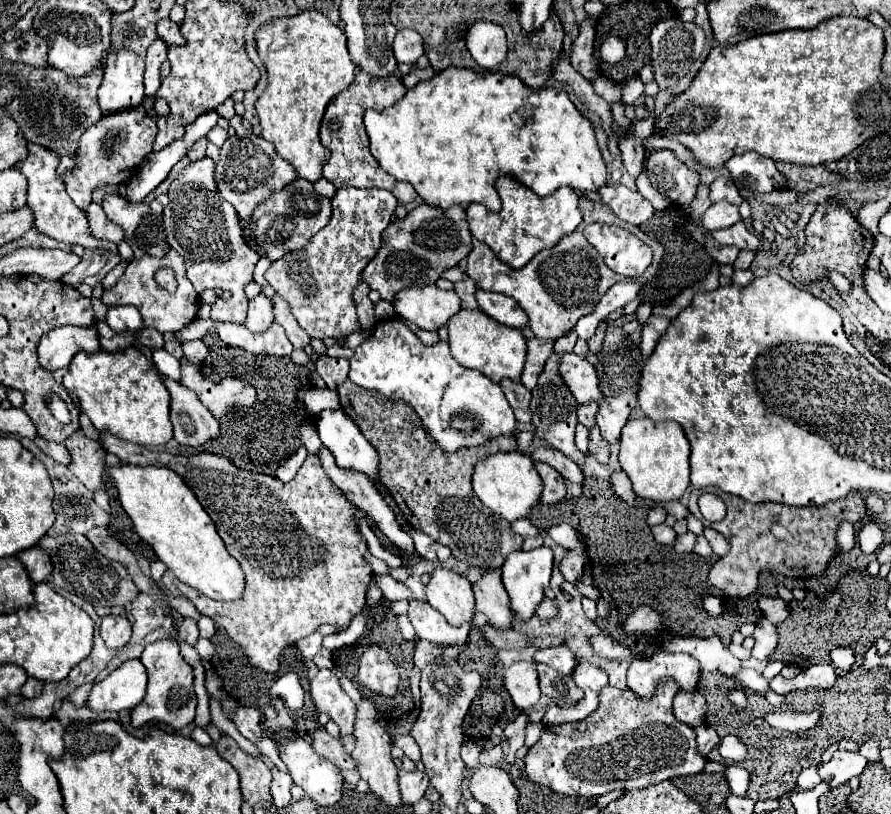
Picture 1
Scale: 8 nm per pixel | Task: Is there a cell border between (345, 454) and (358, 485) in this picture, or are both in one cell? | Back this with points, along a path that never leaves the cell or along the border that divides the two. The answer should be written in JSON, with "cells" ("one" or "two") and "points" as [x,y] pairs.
{"cells":"two","points":[[324,447],[332,453],[338,468],[361,472],[377,485]]}

